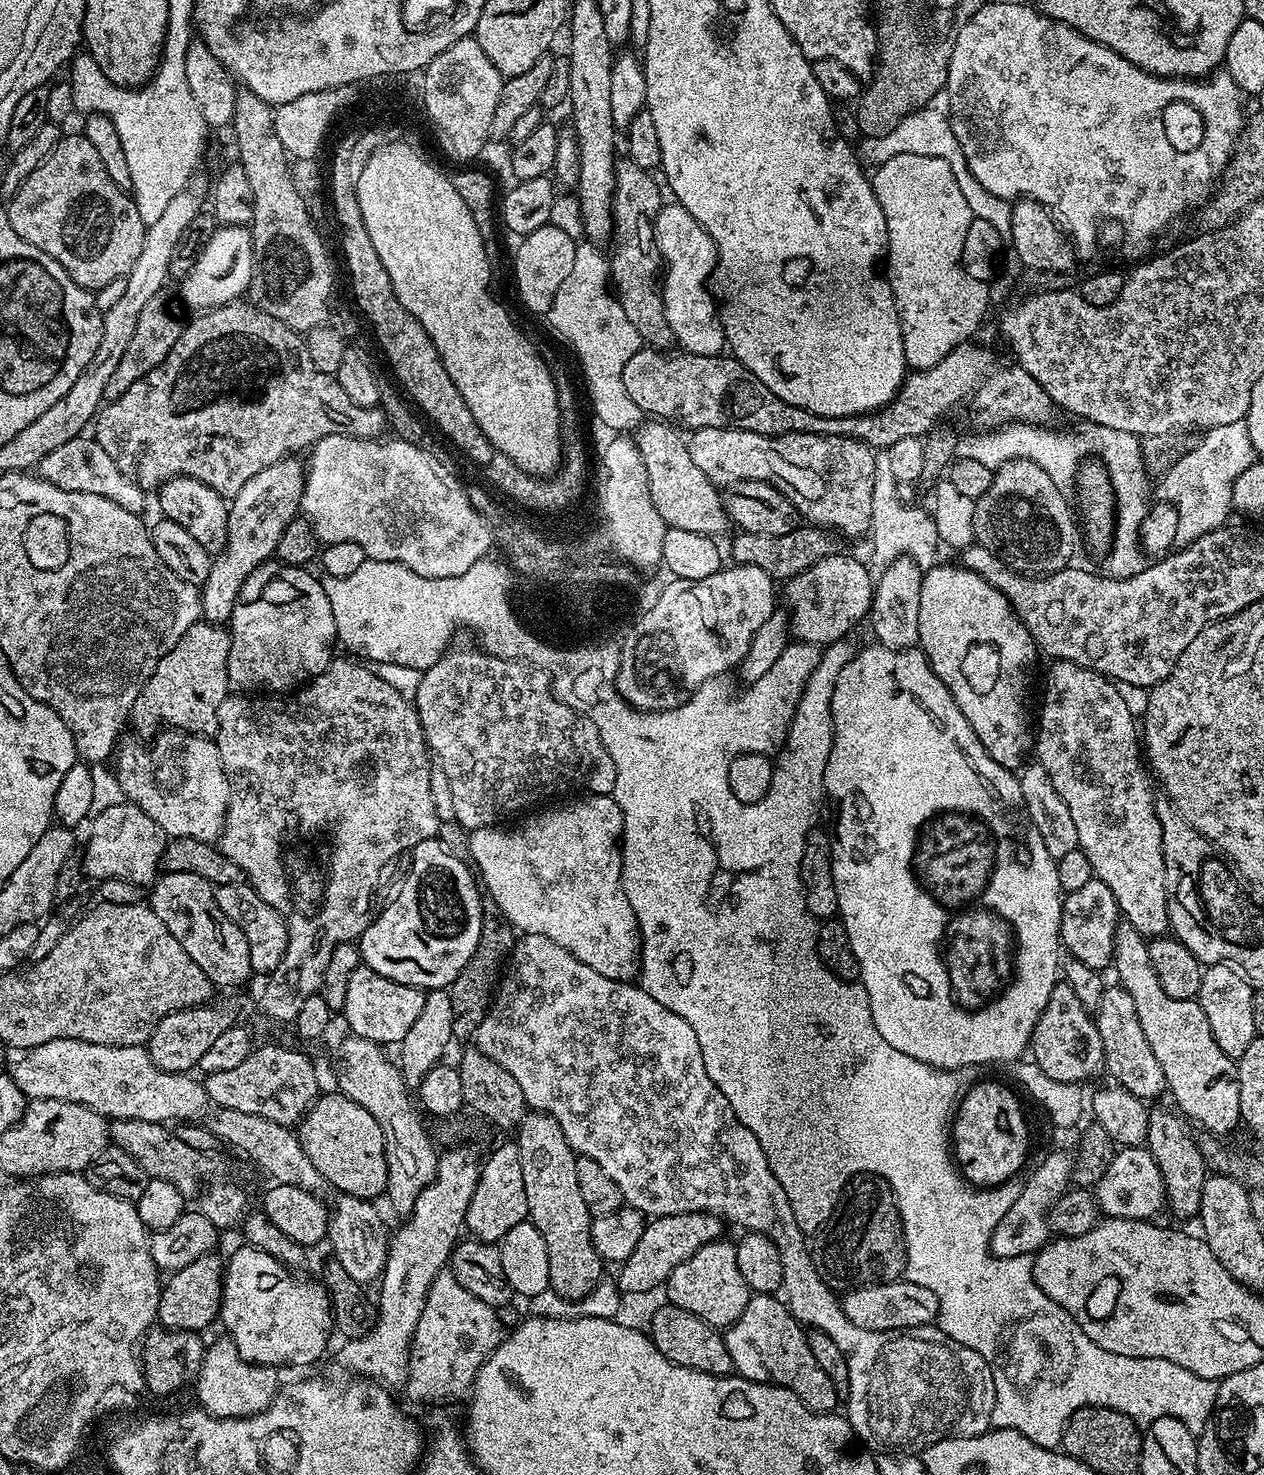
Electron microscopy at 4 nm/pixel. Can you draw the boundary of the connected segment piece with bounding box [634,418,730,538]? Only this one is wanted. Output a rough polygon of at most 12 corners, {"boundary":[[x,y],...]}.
{"boundary":[[671,423],[635,429],[650,496],[668,528],[719,537],[721,489]]}

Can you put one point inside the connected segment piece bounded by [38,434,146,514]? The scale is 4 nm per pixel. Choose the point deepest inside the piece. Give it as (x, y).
(81, 466)

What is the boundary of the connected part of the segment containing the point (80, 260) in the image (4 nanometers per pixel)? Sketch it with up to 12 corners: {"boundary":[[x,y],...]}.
{"boundary":[[83,134],[7,201],[78,286],[138,262],[142,214]]}

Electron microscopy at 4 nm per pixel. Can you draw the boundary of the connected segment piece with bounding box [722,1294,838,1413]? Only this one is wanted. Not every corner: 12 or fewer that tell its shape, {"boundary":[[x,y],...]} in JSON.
{"boundary":[[749,1295],[723,1329],[745,1380],[837,1411],[834,1382],[779,1295]]}

